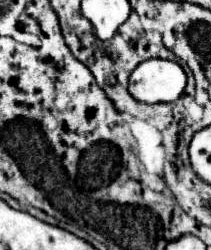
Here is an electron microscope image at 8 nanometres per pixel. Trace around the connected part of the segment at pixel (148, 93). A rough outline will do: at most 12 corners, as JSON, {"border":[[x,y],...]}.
{"border":[[148,59],[128,91],[142,103],[170,103],[184,93],[178,63]]}

